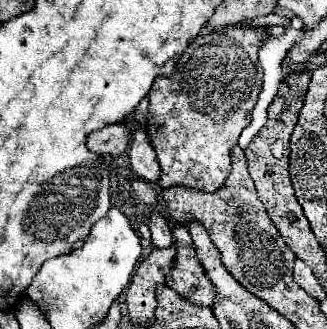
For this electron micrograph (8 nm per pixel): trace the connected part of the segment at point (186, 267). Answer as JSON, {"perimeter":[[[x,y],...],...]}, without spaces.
{"perimeter":[[[176,226],[174,242],[178,254],[174,268],[166,278],[166,286],[176,290],[182,298],[188,298],[188,302],[212,308],[212,302],[216,302],[216,288],[208,282],[208,276],[200,266],[190,232],[184,226]]]}

